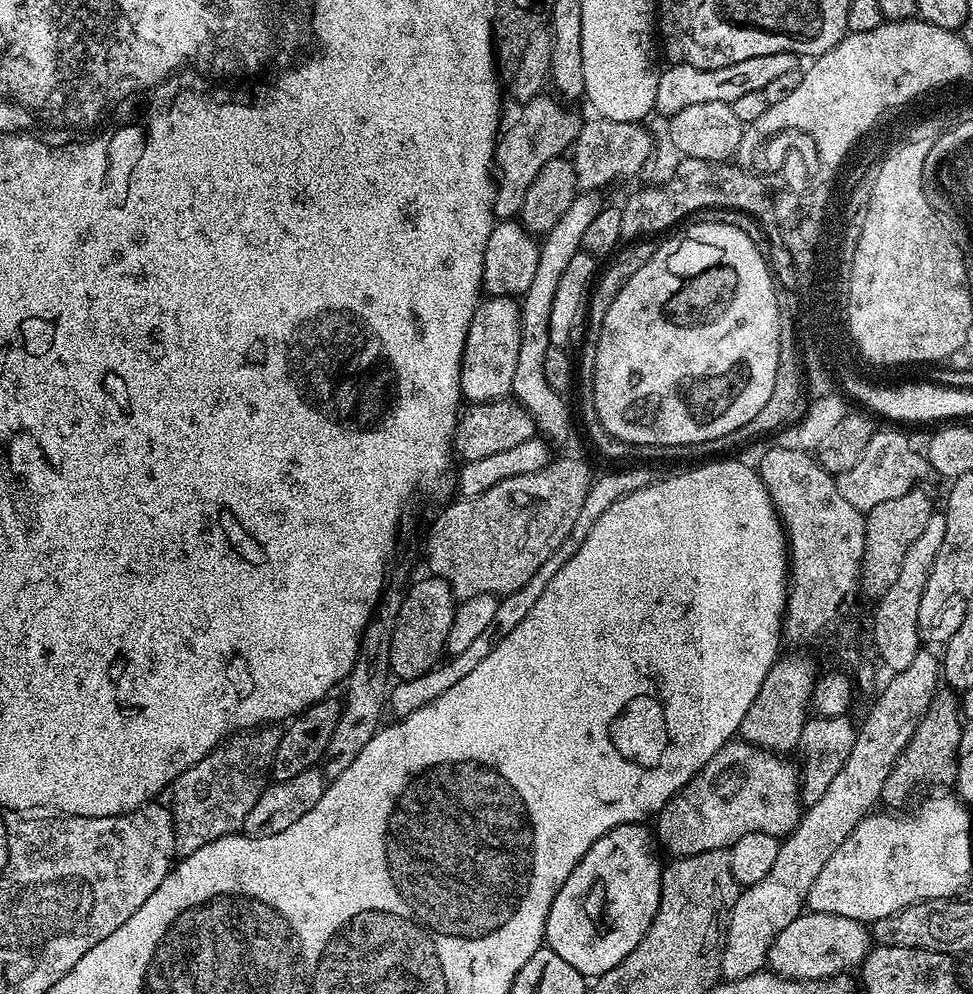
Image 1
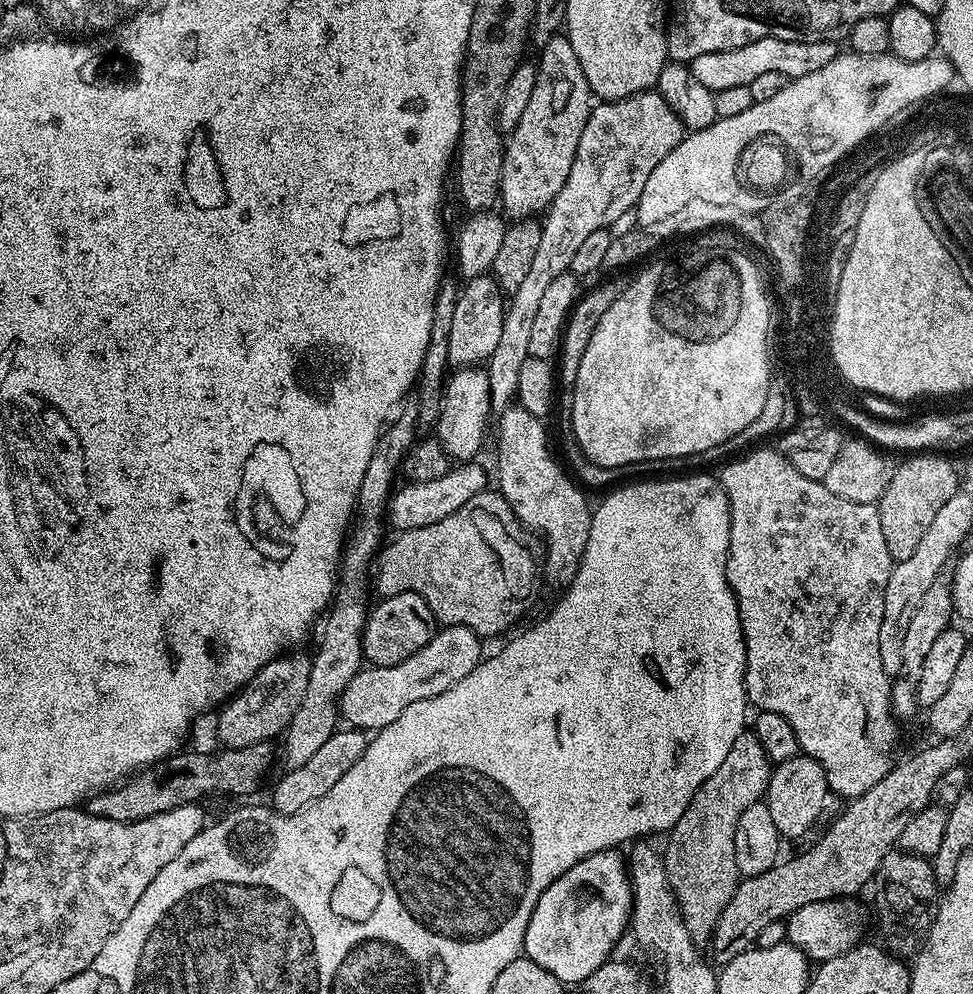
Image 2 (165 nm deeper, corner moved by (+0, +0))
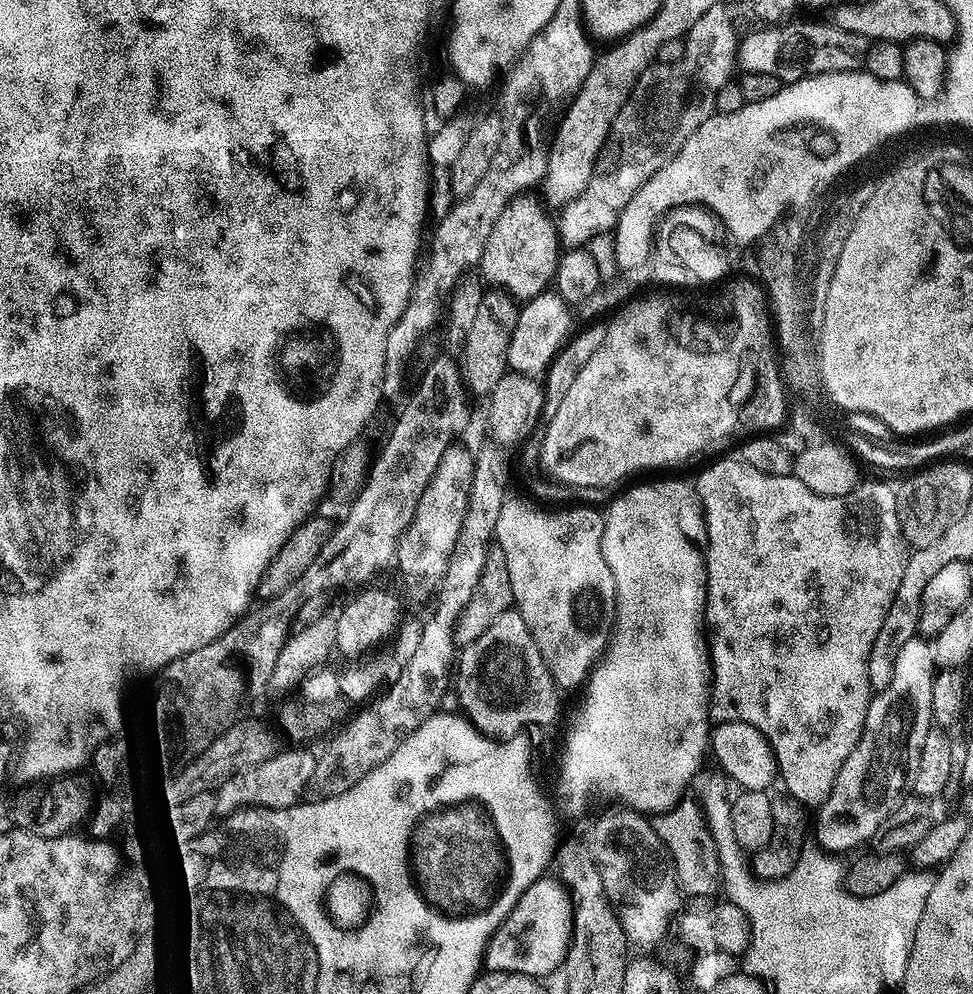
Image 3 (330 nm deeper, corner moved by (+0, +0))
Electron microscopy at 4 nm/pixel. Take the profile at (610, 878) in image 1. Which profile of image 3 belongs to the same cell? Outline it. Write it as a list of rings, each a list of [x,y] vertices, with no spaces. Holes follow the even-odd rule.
[[[541,878],[518,898],[514,910],[494,930],[484,951],[483,967],[489,972],[513,972],[545,978],[564,963],[572,941],[574,896],[559,879]]]

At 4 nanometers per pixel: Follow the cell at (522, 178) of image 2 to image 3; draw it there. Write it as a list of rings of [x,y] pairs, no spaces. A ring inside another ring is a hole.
[[[534,194],[513,197],[498,214],[498,222],[494,222],[490,238],[486,238],[486,246],[478,263],[487,283],[494,283],[491,285],[499,286],[518,300],[537,296],[549,287],[555,279],[557,262],[562,255],[557,221],[548,217],[549,209],[542,203],[539,195],[530,195]]]

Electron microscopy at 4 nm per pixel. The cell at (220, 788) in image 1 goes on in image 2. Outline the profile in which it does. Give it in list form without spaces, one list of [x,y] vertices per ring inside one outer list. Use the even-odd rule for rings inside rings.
[[[281,654],[270,663],[263,664],[254,678],[219,709],[220,721],[216,724],[216,732],[225,749],[275,741],[275,736],[277,739],[288,727],[290,718],[294,718],[294,710],[302,706],[302,694],[306,694],[306,682],[312,670],[312,662],[307,655],[288,655],[292,654]]]

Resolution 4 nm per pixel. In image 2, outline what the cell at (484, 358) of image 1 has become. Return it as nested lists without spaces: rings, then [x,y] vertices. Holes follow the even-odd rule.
[[[480,366],[459,369],[447,379],[441,414],[434,425],[435,439],[439,440],[453,461],[475,461],[488,432],[488,415],[493,415],[493,412],[487,371]]]

